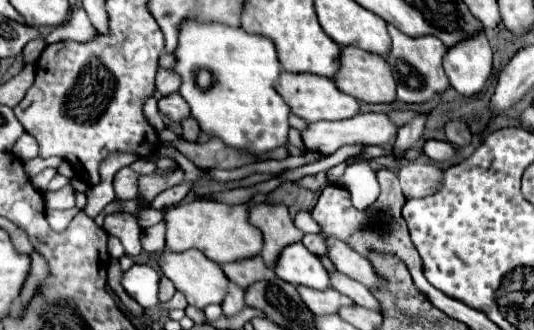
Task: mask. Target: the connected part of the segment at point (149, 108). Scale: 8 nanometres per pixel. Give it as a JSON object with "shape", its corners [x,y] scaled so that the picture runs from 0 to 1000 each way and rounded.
{"shape":[[[279,291],[275,303],[272,303],[272,315],[268,315],[268,345],[272,345],[272,358],[275,358],[275,370],[294,394],[294,400],[301,400],[301,394],[309,394],[309,370],[305,370],[305,352],[298,345],[298,333],[294,333],[294,303],[287,297],[287,291]]]}

